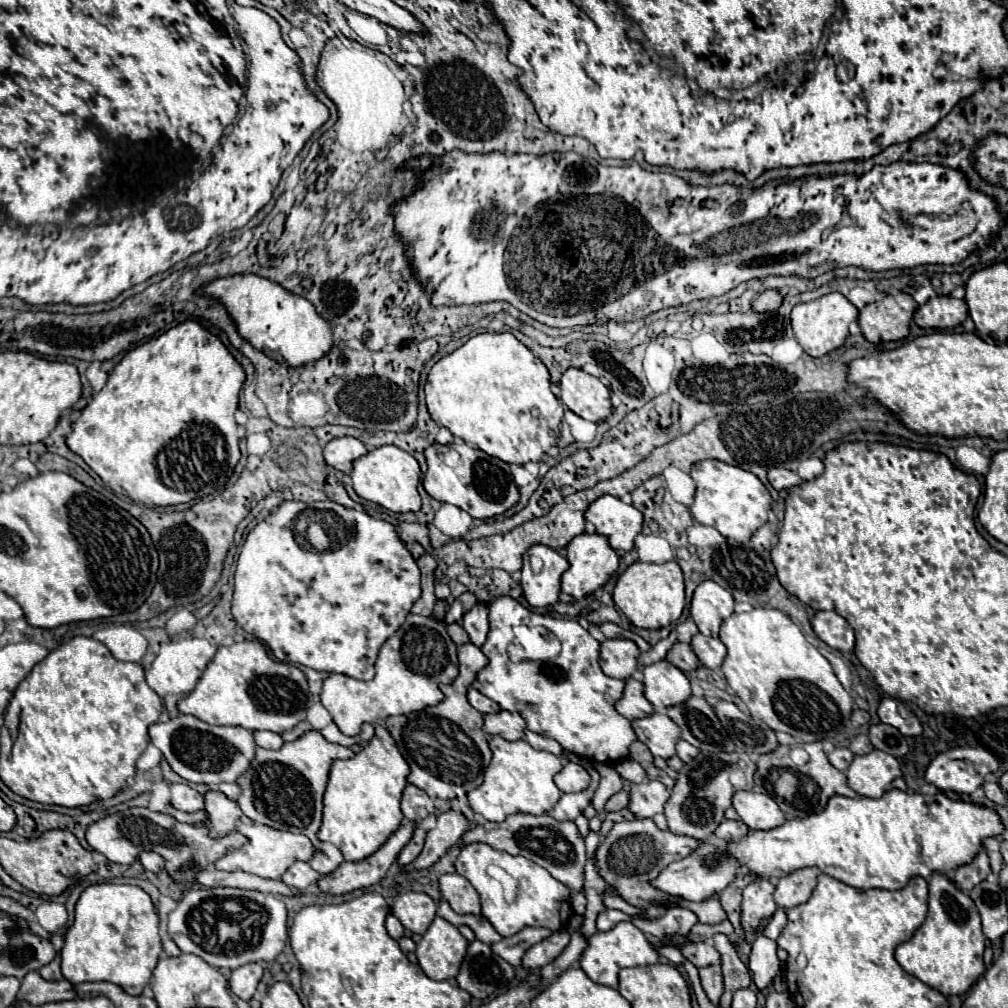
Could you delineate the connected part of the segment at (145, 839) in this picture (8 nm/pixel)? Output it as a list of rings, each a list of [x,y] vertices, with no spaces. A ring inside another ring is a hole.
[[[131,807],[131,809],[125,809],[125,811],[117,811],[117,813],[107,815],[105,819],[101,819],[97,823],[93,823],[87,829],[87,843],[95,851],[103,853],[109,861],[121,863],[121,865],[131,865],[141,851],[155,851],[165,859],[165,869],[179,883],[183,883],[183,881],[193,883],[195,873],[199,873],[201,869],[211,867],[221,855],[227,853],[227,849],[241,847],[245,841],[247,839],[243,835],[239,835],[237,831],[223,837],[223,839],[219,839],[219,841],[213,841],[207,835],[207,827],[193,827],[193,825],[187,825],[187,823],[179,823],[171,815],[153,813],[153,811],[145,809],[145,807]],[[191,859],[197,861],[199,867],[193,869],[193,871],[181,873],[179,871],[181,865],[185,865]]]

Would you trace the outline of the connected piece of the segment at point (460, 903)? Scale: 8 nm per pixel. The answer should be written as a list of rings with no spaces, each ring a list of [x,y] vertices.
[[[451,873],[451,875],[443,875],[439,879],[439,889],[443,899],[451,905],[451,909],[455,913],[463,913],[463,915],[479,915],[481,913],[481,905],[479,905],[479,893],[475,891],[475,887],[461,875]]]

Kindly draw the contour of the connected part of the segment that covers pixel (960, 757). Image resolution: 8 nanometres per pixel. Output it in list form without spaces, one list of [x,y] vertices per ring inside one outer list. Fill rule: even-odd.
[[[955,747],[939,753],[925,771],[925,781],[939,791],[955,791],[959,795],[971,795],[985,781],[987,773],[995,773],[999,761],[987,749]]]

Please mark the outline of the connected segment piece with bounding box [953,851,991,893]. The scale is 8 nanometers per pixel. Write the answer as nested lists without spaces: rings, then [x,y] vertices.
[[[979,851],[971,863],[961,865],[961,867],[955,869],[953,879],[955,879],[955,883],[957,883],[957,887],[959,887],[961,891],[969,893],[977,883],[981,883],[981,881],[988,876],[983,876],[981,874],[989,873],[991,873],[989,857],[987,857],[985,851]]]

